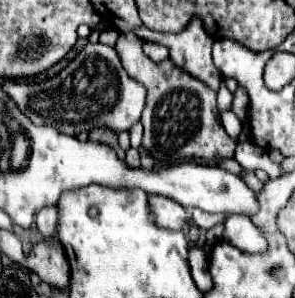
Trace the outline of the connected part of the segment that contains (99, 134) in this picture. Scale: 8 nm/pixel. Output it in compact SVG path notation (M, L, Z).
M94 128L90 134L88 134L88 140L92 142L102 142L102 144L108 144L112 150L116 150L116 154L120 158L124 158L124 150L118 146L118 138L116 138L116 132L108 130L108 128Z

